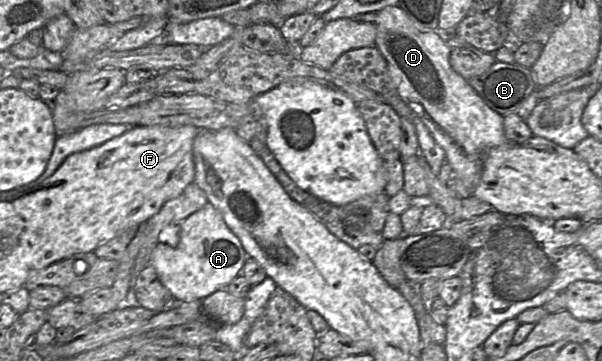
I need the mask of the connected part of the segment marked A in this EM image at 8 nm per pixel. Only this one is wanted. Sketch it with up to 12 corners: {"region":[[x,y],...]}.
{"region":[[208,202],[150,264],[175,299],[204,300],[248,258]]}

